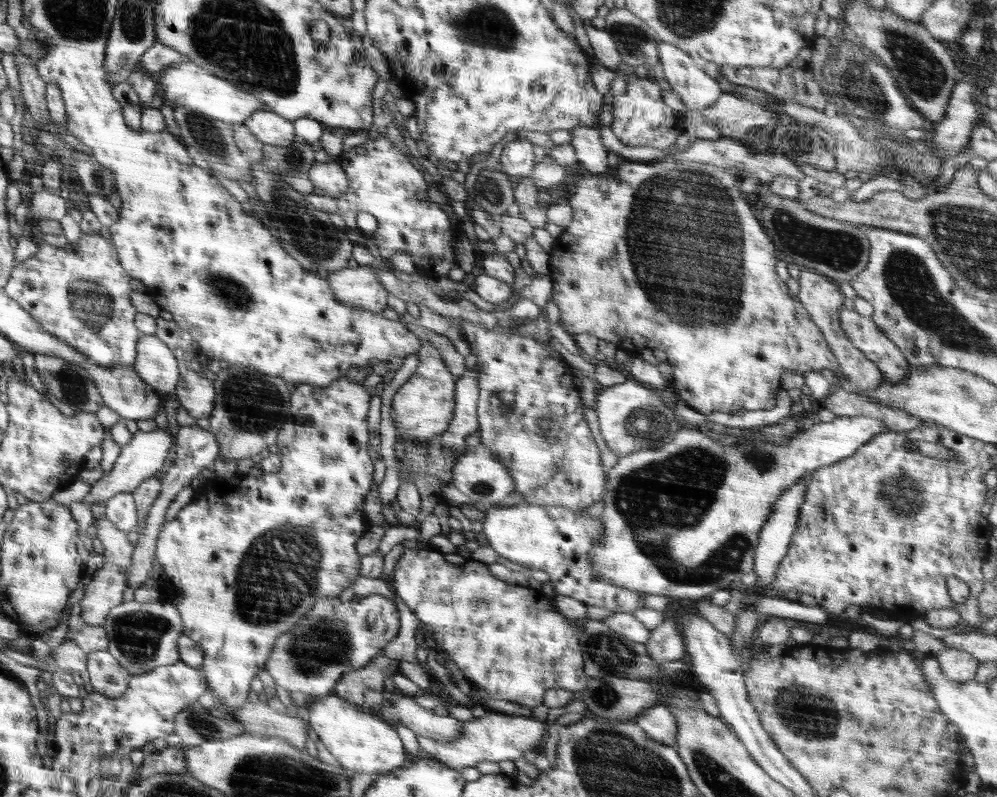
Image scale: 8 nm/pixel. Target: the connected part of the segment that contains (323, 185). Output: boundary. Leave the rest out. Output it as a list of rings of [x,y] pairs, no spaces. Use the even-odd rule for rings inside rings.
[[[336,161],[314,163],[309,169],[308,179],[316,191],[334,198],[342,196],[348,190],[348,179],[344,169]]]

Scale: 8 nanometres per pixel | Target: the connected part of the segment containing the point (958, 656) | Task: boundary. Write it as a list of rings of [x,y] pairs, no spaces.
[[[945,647],[934,656],[940,670],[952,682],[964,683],[975,680],[981,662],[959,648]]]

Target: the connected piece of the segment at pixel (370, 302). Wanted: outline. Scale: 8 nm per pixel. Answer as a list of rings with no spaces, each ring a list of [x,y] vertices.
[[[360,265],[358,268],[339,268],[326,276],[335,299],[352,308],[382,314],[388,307],[389,292],[380,284],[375,268]]]

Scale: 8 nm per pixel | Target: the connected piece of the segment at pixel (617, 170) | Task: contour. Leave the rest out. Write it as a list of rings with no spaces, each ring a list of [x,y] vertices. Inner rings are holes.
[[[656,160],[654,164],[644,161],[630,161],[617,165],[602,176],[586,176],[571,189],[567,203],[572,208],[573,220],[563,228],[557,239],[558,247],[549,253],[553,291],[551,297],[558,305],[560,324],[571,336],[588,333],[599,339],[616,344],[616,348],[631,355],[642,348],[663,350],[667,363],[672,367],[673,392],[677,400],[702,414],[711,412],[736,413],[743,410],[770,410],[775,407],[781,376],[785,372],[801,377],[810,371],[824,368],[838,372],[839,364],[818,326],[812,322],[803,304],[796,295],[788,291],[786,282],[777,275],[778,251],[768,237],[760,221],[752,214],[748,200],[740,193],[736,173],[708,163],[674,160]]]

